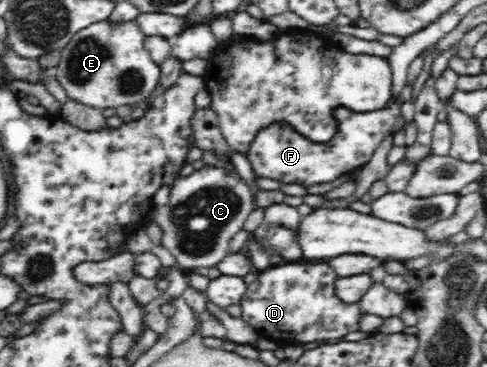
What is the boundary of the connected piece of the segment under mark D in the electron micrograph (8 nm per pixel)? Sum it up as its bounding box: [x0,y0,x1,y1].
[239,263,364,345]

